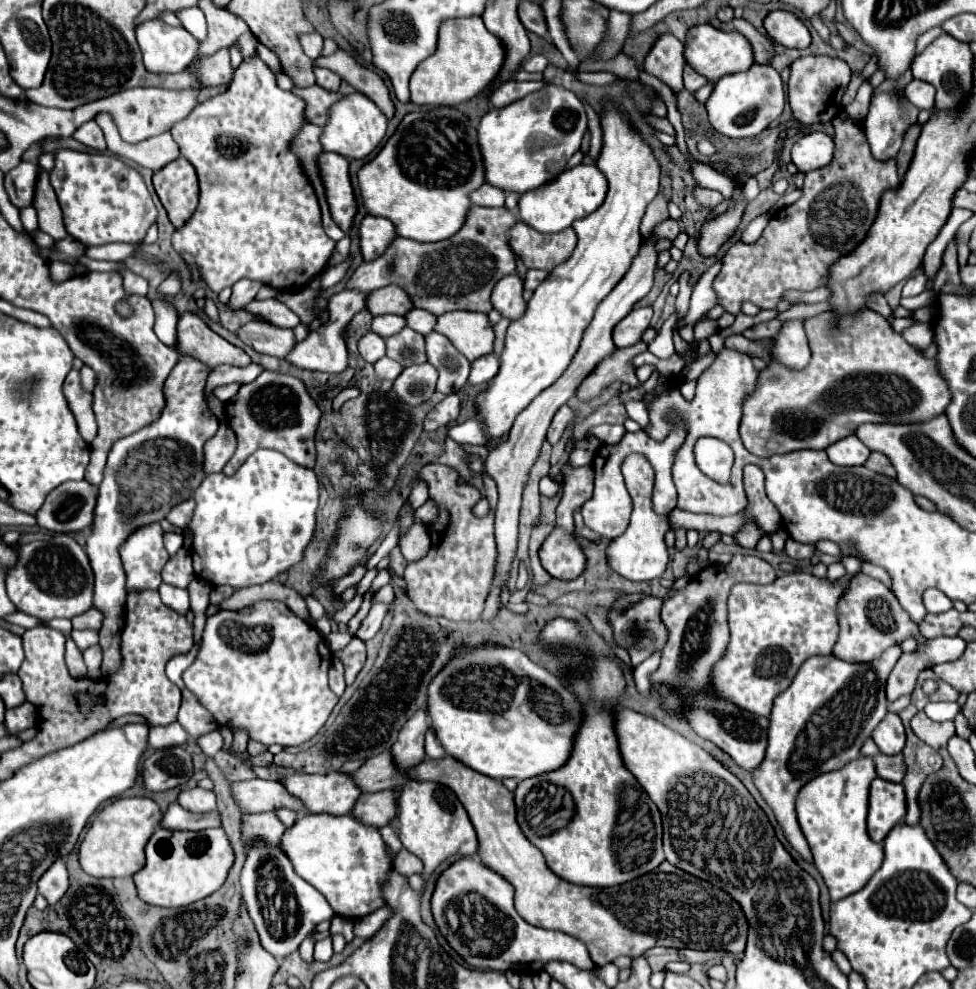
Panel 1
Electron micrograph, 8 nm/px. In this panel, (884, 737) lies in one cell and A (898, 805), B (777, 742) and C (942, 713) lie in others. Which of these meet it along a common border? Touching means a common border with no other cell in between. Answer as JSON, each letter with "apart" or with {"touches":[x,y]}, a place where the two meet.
{"A":"apart","B":{"touches":[878,724]},"C":"apart"}

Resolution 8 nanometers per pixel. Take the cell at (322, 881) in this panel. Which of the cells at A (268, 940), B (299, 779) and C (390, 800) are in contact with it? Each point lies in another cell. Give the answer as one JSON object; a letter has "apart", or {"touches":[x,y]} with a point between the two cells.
{"A":{"touches":[306,880]},"B":{"touches":[326,813]},"C":{"touches":[364,822]}}

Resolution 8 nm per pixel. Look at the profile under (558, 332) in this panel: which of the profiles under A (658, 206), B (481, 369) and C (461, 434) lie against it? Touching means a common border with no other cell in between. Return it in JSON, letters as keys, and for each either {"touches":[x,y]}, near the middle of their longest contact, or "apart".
{"A":{"touches":[643,216]},"B":{"touches":[496,373]},"C":{"touches":[483,428]}}

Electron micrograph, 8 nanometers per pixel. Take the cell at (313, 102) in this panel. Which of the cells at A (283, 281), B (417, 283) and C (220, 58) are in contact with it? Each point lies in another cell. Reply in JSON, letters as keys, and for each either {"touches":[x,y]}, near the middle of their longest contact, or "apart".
{"A":{"touches":[305,103]},"B":"apart","C":"apart"}

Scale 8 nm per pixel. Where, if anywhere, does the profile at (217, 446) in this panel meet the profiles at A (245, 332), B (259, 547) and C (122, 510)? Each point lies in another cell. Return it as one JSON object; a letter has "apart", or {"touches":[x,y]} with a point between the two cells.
{"A":"apart","B":{"touches":[213,473]},"C":{"touches":[203,448]}}

